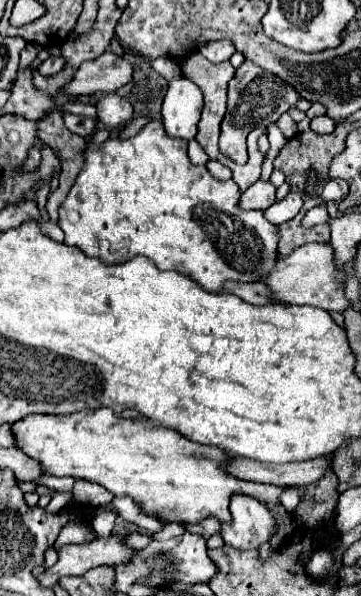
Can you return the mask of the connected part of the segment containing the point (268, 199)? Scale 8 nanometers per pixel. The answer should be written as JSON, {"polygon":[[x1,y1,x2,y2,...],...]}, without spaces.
{"polygon":[[258,180,240,198,240,206,246,210,250,210,250,208,252,210,266,210,274,202,276,202,276,186,270,180]]}

